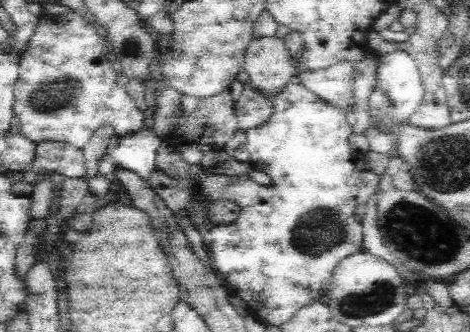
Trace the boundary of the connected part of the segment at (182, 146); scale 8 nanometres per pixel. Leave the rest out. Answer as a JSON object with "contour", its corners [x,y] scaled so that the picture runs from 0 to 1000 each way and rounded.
{"contour":[[[477,274],[443,295],[404,286],[381,289],[381,358],[372,367],[368,401],[351,422],[391,476],[400,500],[421,494],[438,455],[477,449],[479,434],[502,404],[506,358],[498,334],[498,307],[487,274]]]}

